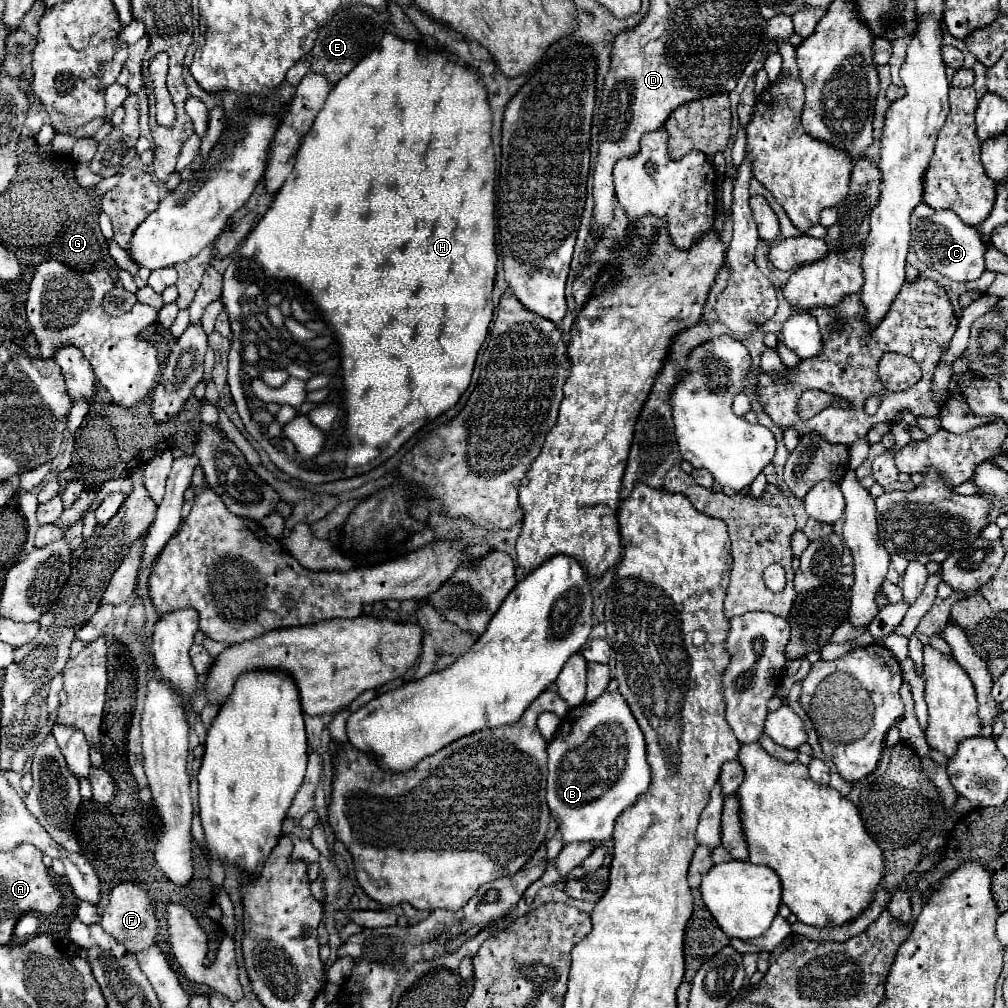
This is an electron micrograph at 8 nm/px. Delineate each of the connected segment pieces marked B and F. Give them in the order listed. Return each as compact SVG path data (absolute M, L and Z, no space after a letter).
M605 692L591 704L571 708L563 718L557 736L547 746L549 778L547 804L563 834L563 842L607 842L613 836L615 820L631 808L651 784L651 766L647 762L647 744L639 724L619 692Z
M123 882L109 894L109 908L103 912L101 928L113 936L117 942L121 942L129 952L137 953L147 948L151 942L157 942L157 918L151 906L151 898L147 890L137 882Z

